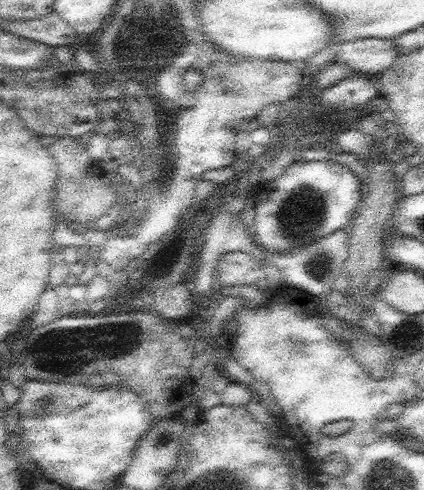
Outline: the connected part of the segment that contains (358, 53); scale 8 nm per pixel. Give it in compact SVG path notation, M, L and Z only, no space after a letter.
M364 38L343 43L333 63L345 63L347 70L352 73L374 75L386 71L398 56L397 38Z

